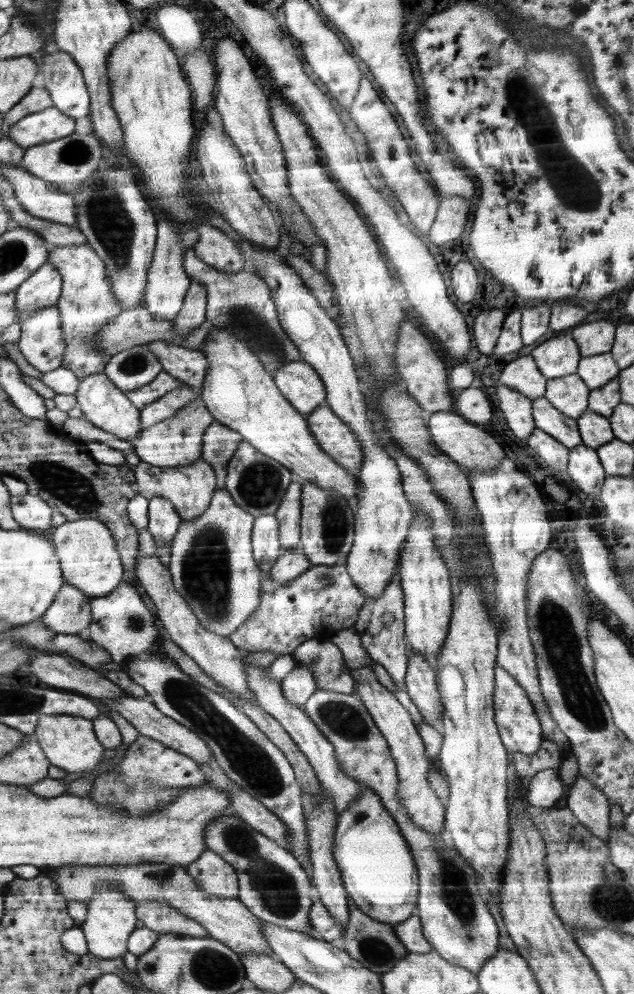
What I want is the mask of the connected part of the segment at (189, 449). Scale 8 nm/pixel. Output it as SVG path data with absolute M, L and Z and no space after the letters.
M199 399L187 406L182 413L176 414L174 418L168 418L150 428L142 429L139 436L130 444L130 449L139 456L142 462L154 466L165 466L166 469L186 466L202 458L203 436L207 428L214 422L214 416Z

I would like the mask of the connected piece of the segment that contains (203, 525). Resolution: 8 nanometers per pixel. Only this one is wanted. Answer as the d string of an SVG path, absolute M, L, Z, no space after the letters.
M217 488L211 504L196 520L182 521L172 542L167 566L175 589L191 605L206 630L230 637L261 604L264 573L254 559L251 542L255 516L240 507L226 488Z

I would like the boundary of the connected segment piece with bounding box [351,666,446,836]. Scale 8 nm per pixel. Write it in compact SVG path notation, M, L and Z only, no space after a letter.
M368 666L358 668L351 671L355 678L356 692L360 698L363 698L364 706L371 711L372 718L375 718L380 731L387 737L391 746L391 754L398 764L399 770L399 794L404 808L407 808L411 820L418 826L424 828L424 831L439 836L442 832L444 823L444 806L440 804L440 797L435 794L434 788L430 784L430 762L426 760L427 754L424 754L424 744L422 744L422 736L418 736L418 731L410 714L406 712L406 708L400 706L400 702L396 700L394 694L390 694L384 686L380 686L376 682L374 672Z

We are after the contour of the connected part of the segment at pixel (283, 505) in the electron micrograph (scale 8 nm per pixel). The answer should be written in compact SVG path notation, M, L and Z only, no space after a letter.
M294 479L274 514L279 519L279 541L282 548L296 548L300 546L301 520L300 520L300 485L301 481Z

